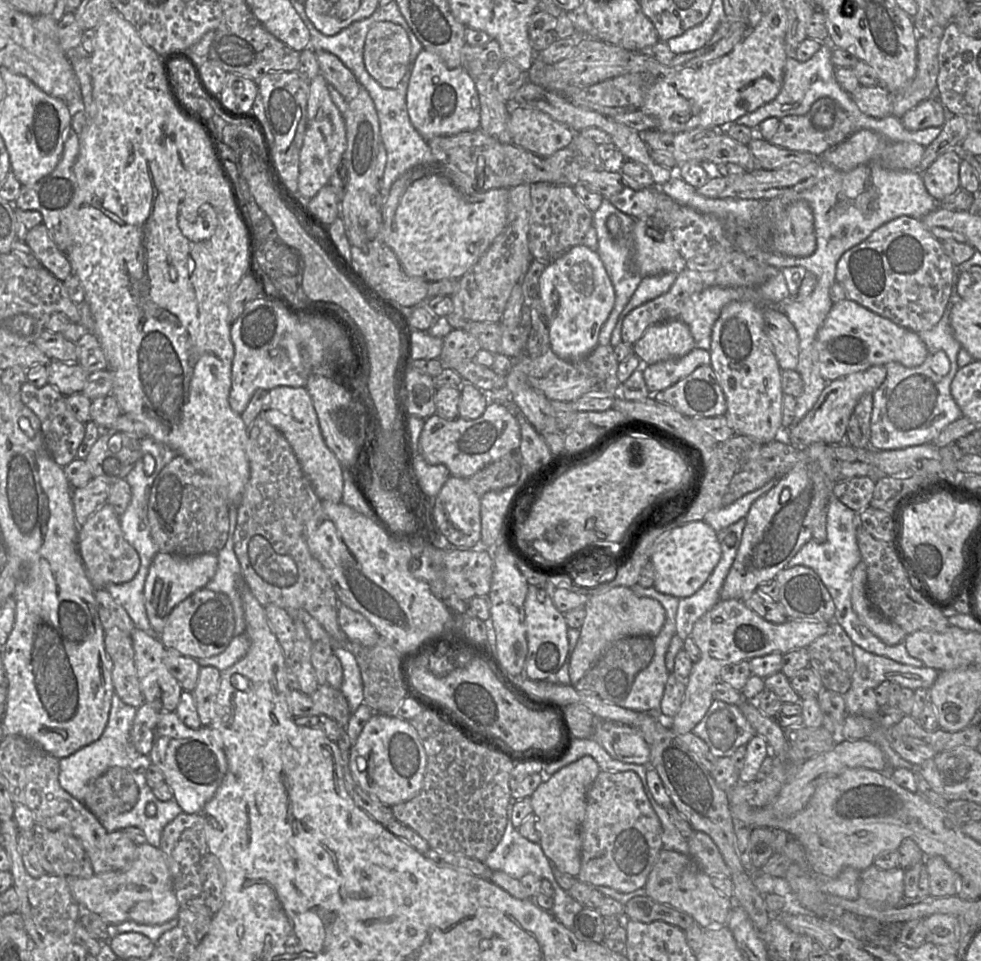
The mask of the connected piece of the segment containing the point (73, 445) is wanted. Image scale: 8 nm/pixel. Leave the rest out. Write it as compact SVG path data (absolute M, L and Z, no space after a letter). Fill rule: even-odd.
M24 383L19 394L22 402L40 420L44 444L48 453L59 466L65 468L77 456L77 450L85 435L85 424L73 416L66 404L66 397L52 385L46 384L37 388L29 383Z

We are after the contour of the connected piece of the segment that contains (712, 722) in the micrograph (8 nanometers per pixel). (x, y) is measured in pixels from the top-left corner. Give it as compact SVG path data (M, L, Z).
M716 699L691 733L702 739L716 758L733 755L756 735L738 706Z

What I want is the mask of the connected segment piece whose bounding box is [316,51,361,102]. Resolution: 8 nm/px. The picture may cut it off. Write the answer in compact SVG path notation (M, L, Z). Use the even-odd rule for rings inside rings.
M327 51L316 52L319 75L329 86L334 87L348 102L353 99L361 88L354 74L334 54Z

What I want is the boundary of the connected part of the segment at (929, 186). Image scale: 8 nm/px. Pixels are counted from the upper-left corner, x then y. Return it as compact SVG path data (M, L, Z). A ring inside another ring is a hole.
M952 149L940 155L922 172L927 191L938 202L961 189L959 170L962 160L961 152Z

